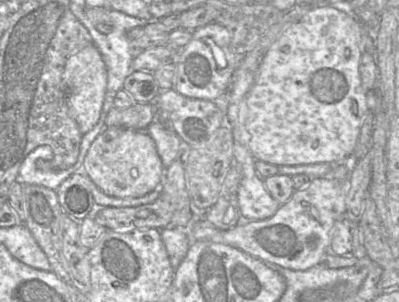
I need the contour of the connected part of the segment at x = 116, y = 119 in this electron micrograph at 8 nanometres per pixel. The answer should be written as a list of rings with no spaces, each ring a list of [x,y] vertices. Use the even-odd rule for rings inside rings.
[[[135,103],[129,108],[113,107],[107,114],[106,127],[125,127],[146,131],[157,118],[157,108],[153,103]]]

